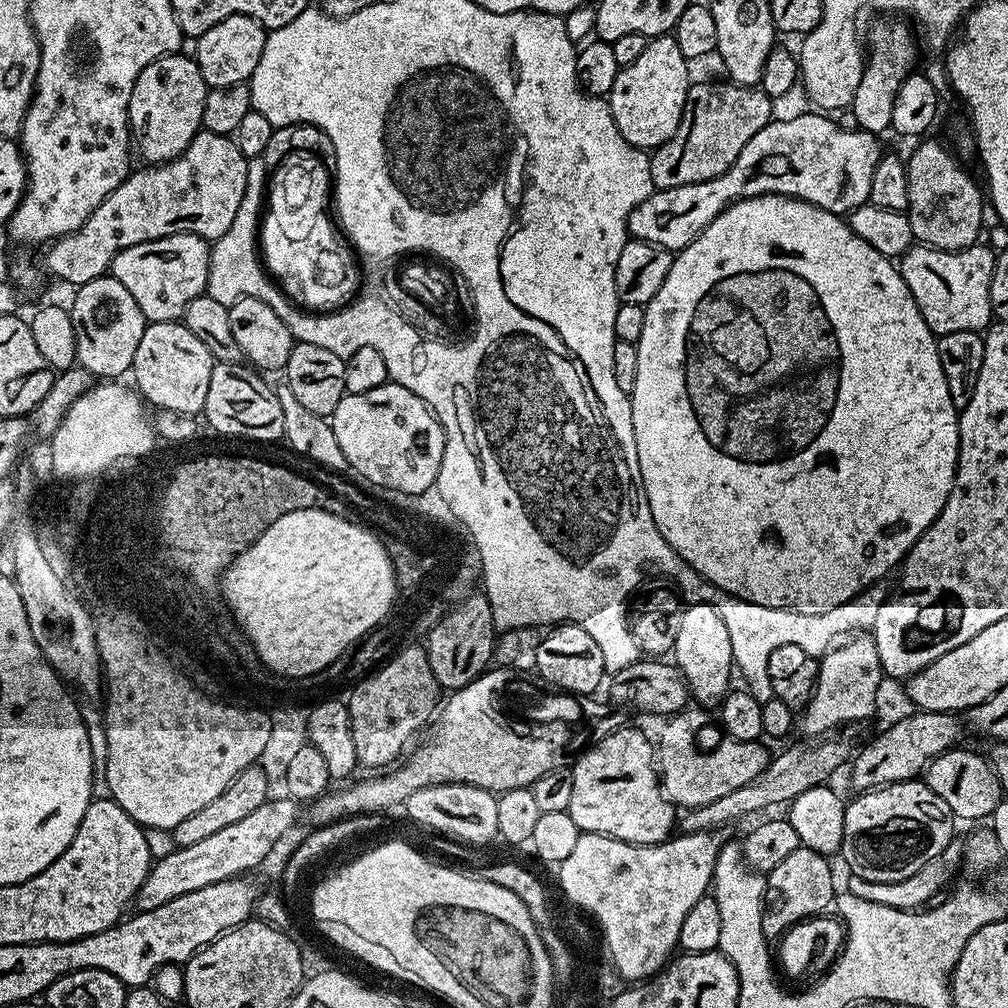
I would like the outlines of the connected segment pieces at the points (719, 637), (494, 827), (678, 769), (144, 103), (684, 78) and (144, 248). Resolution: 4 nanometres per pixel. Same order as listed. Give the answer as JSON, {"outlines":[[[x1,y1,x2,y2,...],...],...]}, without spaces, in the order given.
{"outlines":[[[690,604,683,609,682,622,678,626,678,638,674,642,671,655,676,667,684,676,684,681,688,683,691,699,697,705,716,706,728,695,728,679,731,678,732,672,734,676,730,633,726,631,726,625,713,604]],[[438,784,414,791,402,805,416,824,468,844,488,844,498,836,498,799,493,793,468,784]],[[692,706,669,717,660,734,660,742,658,740,656,744,661,788,673,805,686,810,709,805,723,795,749,785,765,772,772,757,771,751,768,752,761,741,735,740,729,736,723,737,716,749,701,750,696,742,697,729,692,720,703,721,703,712,703,709]],[[183,54,160,56,138,74,130,94,128,126,135,151,148,166,164,164,178,158,201,131,202,106,208,84,202,78,195,59]],[[672,34,651,37,646,50,642,50,634,62,621,67,606,99,614,122,626,142,636,148,655,150,671,138,674,130,678,130,690,87,688,68,690,61,684,57]],[[189,232,142,242,122,250,114,258,110,275,138,302,145,321,179,321,184,311,194,302,194,298,205,295,208,286,208,267,210,266,210,244,201,236]]]}

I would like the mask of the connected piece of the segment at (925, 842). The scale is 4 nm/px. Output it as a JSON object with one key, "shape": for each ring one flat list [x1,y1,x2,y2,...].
{"shape":[[919,779,885,784,882,788,861,791,853,800,847,801,839,855,848,863,847,871,858,878,866,878,866,882,902,882,902,878,910,878,910,874,922,870,930,858,942,854,944,847,954,839,952,823,954,817,950,806]]}

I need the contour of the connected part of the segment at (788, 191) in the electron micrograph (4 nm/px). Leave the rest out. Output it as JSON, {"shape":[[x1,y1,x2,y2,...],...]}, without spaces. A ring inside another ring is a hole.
{"shape":[[815,111,805,116,792,116,789,120,773,119,746,146,742,146,742,154,718,178,710,178,706,182,694,182,690,186,674,186,653,191,628,215,628,234,631,239,645,240,648,244,657,244,667,252,677,253,680,249,690,246,718,214,737,200,745,200,751,196,795,196,805,200,807,204,818,206,827,212,847,214,863,204,869,203,870,178,874,178,874,166,878,166,882,149,875,135,871,132,855,128,838,126,835,119]]}

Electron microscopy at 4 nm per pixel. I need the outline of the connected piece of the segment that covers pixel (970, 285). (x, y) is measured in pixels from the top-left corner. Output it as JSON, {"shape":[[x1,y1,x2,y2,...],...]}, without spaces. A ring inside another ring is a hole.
{"shape":[[977,242,957,252,917,243,899,257,898,267,900,277,918,302,926,326,930,326,937,337,942,337,958,330,983,333,993,323,990,282,995,261,996,252,984,242]]}

